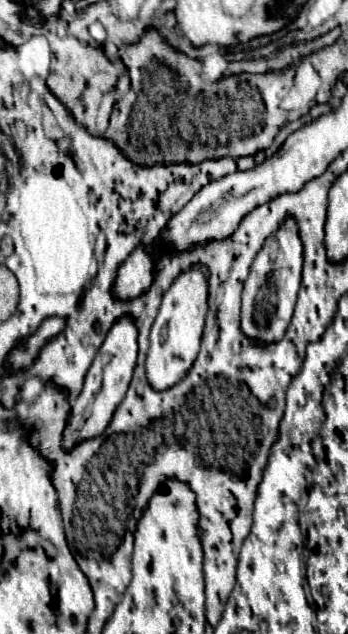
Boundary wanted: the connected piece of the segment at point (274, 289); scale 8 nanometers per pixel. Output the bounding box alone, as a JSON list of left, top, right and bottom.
[241,219,303,343]

